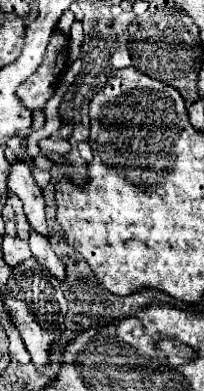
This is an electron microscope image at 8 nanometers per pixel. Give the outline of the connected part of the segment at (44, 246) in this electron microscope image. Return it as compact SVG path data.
M32 232L32 236L30 236L30 250L32 250L32 256L38 260L38 264L42 268L46 268L60 282L64 282L66 270L64 270L64 264L60 262L60 258L54 254L54 250L50 246L50 240L40 240L40 236L36 236L36 232Z

